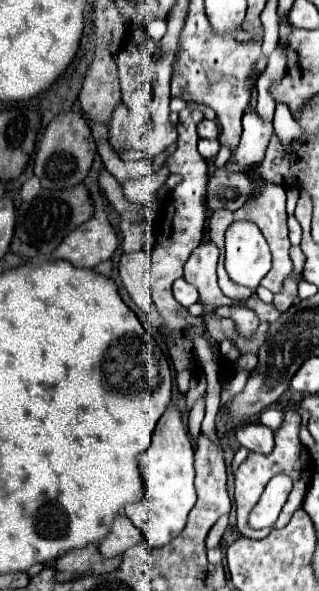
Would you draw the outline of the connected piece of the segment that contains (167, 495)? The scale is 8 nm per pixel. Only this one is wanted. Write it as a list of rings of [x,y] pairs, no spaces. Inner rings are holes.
[[[167,406],[167,410],[163,412],[155,436],[151,440],[151,448],[141,454],[139,466],[145,480],[145,494],[141,500],[127,504],[123,512],[125,516],[129,516],[129,520],[133,520],[137,528],[141,528],[143,538],[153,548],[159,548],[173,540],[173,536],[177,536],[181,528],[185,528],[187,514],[195,504],[193,446],[183,416],[175,406]]]

